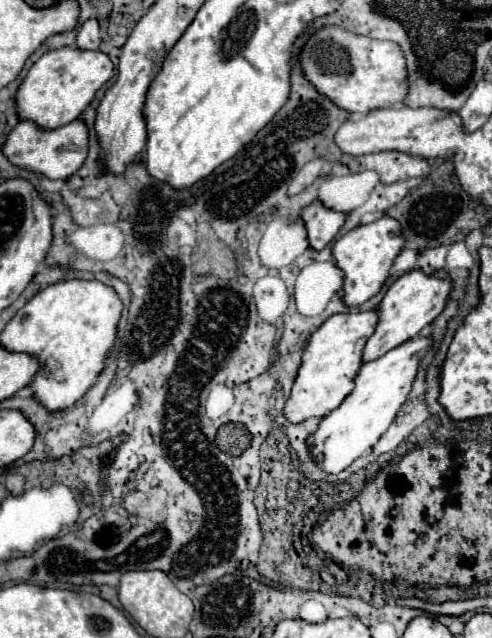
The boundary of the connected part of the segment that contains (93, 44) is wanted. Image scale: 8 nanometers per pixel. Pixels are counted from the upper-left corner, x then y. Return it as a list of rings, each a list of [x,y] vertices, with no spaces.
[[[90,18],[80,26],[76,46],[82,50],[98,50],[100,48],[100,24],[96,18]]]

